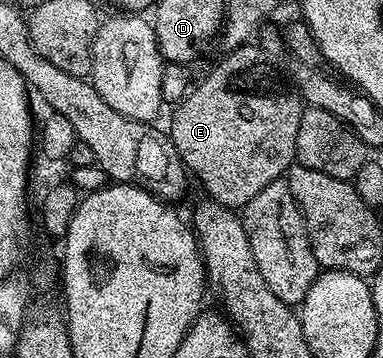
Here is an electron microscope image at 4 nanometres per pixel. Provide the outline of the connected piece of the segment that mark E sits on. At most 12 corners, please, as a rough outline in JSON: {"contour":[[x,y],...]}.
{"contour":[[233,49],[168,135],[207,197],[246,207],[296,160],[304,102],[246,96]]}

